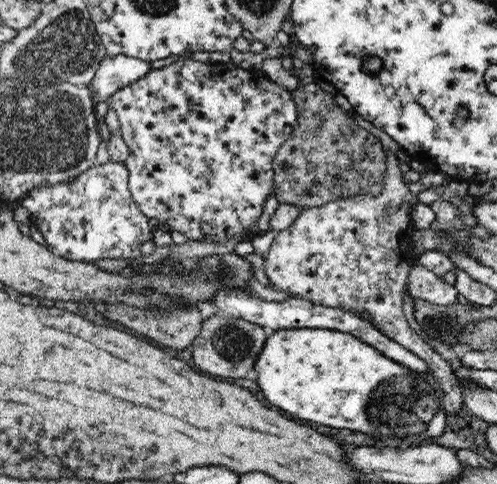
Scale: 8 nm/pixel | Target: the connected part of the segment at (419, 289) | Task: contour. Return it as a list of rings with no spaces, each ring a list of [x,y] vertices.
[[[419,261],[412,262],[406,281],[407,294],[413,299],[424,299],[428,302],[448,306],[458,300],[458,289],[448,284],[443,278],[434,275],[422,266]]]

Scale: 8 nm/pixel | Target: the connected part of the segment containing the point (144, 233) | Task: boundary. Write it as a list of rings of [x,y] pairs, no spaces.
[[[109,161],[80,174],[73,181],[31,190],[22,206],[31,214],[34,228],[42,232],[55,253],[69,261],[137,259],[140,244],[151,240],[152,220],[144,216],[129,191],[125,164]]]

